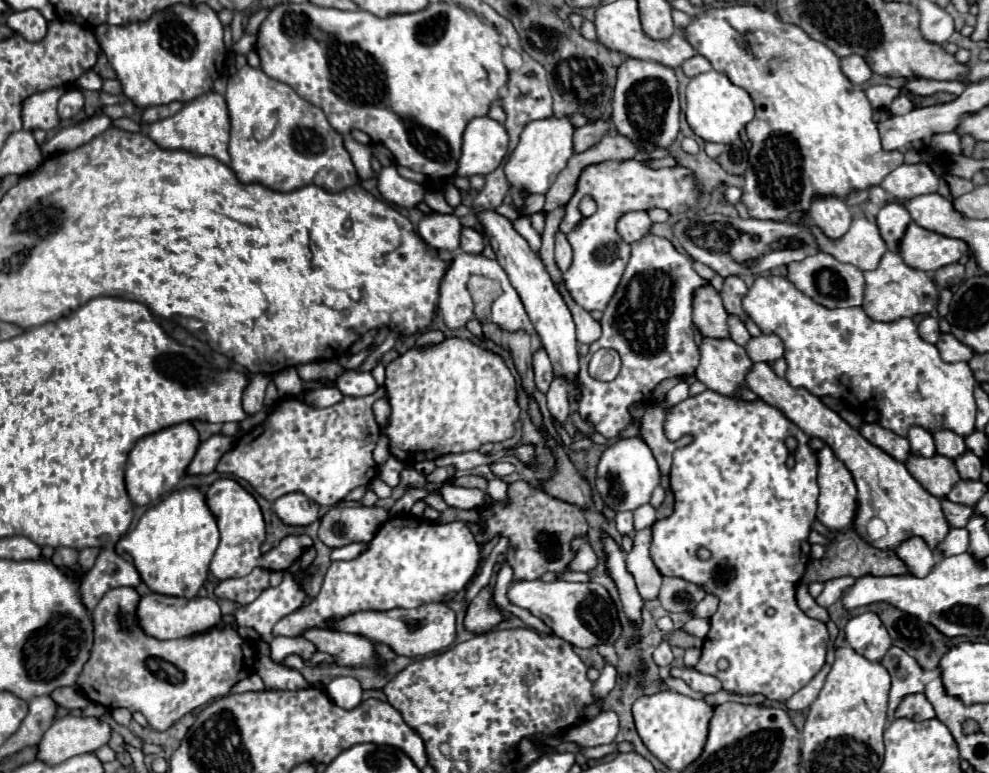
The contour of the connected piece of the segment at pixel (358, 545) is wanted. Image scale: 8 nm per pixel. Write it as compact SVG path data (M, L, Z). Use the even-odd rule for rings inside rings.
M355 542L343 548L335 548L331 552L331 560L355 560L357 556L361 556L365 548L367 548L367 542Z

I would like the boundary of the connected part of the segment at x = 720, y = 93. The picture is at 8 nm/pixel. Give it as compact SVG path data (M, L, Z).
M709 70L689 80L687 84L687 122L697 136L705 142L721 142L731 144L739 138L741 130L753 120L755 108L753 100L741 86L735 86L723 72Z

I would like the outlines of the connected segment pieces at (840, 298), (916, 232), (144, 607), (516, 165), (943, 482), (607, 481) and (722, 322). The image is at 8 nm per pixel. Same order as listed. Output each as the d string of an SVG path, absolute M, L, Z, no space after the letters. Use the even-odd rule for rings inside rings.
M817 252L807 256L805 260L787 264L787 280L795 284L805 296L813 298L817 304L825 308L847 308L847 306L861 306L863 302L863 272L853 264L843 264L825 252Z
M909 224L901 244L899 254L903 260L917 270L939 270L947 264L959 262L959 258L969 250L969 246L959 238L949 238L931 230Z
M149 594L143 596L139 602L139 622L143 624L143 630L149 636L155 636L157 640L173 640L173 638L185 638L191 634L207 632L209 628L221 624L221 610L219 604L213 598L177 598L177 596L165 596L165 594Z
M547 118L547 120L535 120L531 124L527 124L527 128L523 130L517 148L511 152L511 156L505 162L505 178L507 184L511 188L517 188L519 192L527 192L527 194L547 194L547 188L551 188L551 184L557 180L557 174L567 166L567 160L573 156L573 124L569 122L569 118Z
M911 454L905 460L905 466L911 472L911 476L937 498L945 498L947 492L961 480L953 460L941 454L935 454L933 458Z
M633 436L633 438L617 438L613 444L609 444L609 448L605 448L597 464L595 488L607 508L621 512L621 510L635 510L647 504L653 490L659 486L659 480L661 472L657 468L651 450L639 436Z
M705 284L693 294L693 322L703 336L729 338L727 332L727 310L723 308L719 292Z

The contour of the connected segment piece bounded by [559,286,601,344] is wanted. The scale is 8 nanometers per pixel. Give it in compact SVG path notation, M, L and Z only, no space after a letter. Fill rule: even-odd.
M565 286L559 288L559 292L561 292L563 300L567 302L571 314L573 314L573 320L575 320L575 326L577 326L577 340L579 340L581 344L593 344L593 342L601 336L601 326L599 326L599 322L595 322L587 310L579 308L579 306L573 302L573 298L569 296L569 292L567 292Z

